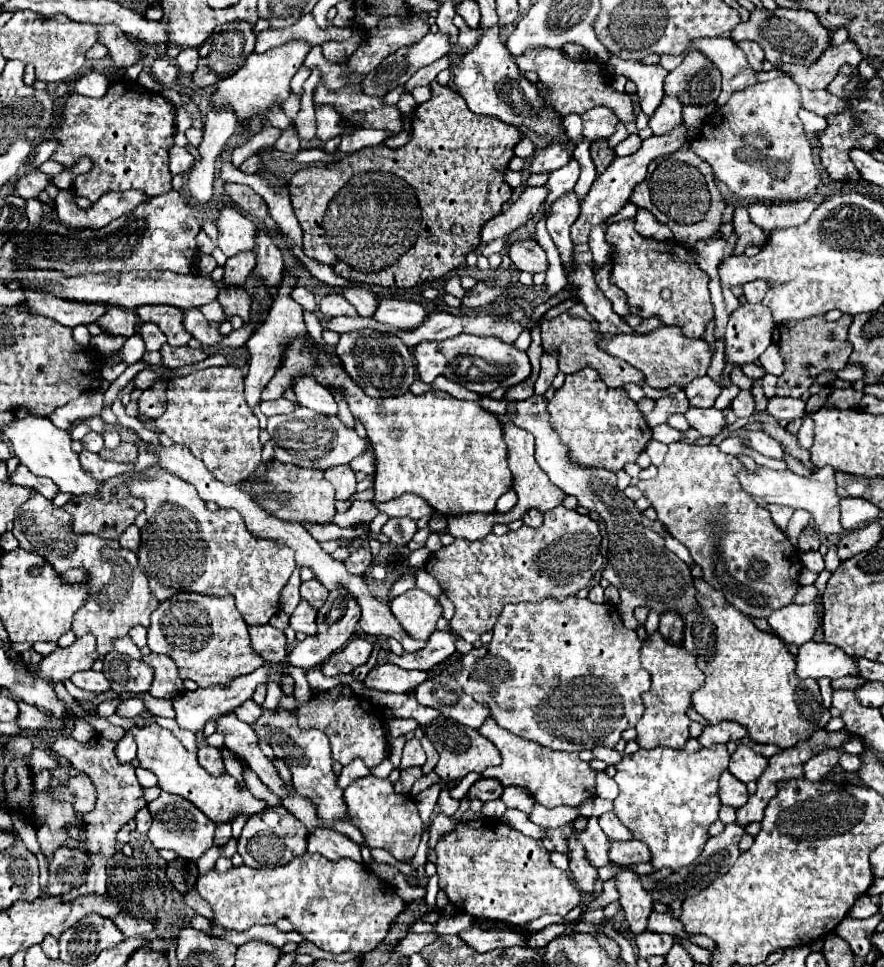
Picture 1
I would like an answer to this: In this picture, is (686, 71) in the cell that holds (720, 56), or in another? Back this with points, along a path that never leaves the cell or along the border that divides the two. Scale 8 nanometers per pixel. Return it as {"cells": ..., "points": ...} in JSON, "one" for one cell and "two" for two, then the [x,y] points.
{"cells":"two","points":[[689,48],[698,49],[698,51],[703,52],[720,70],[722,74],[722,88],[716,102]]}

